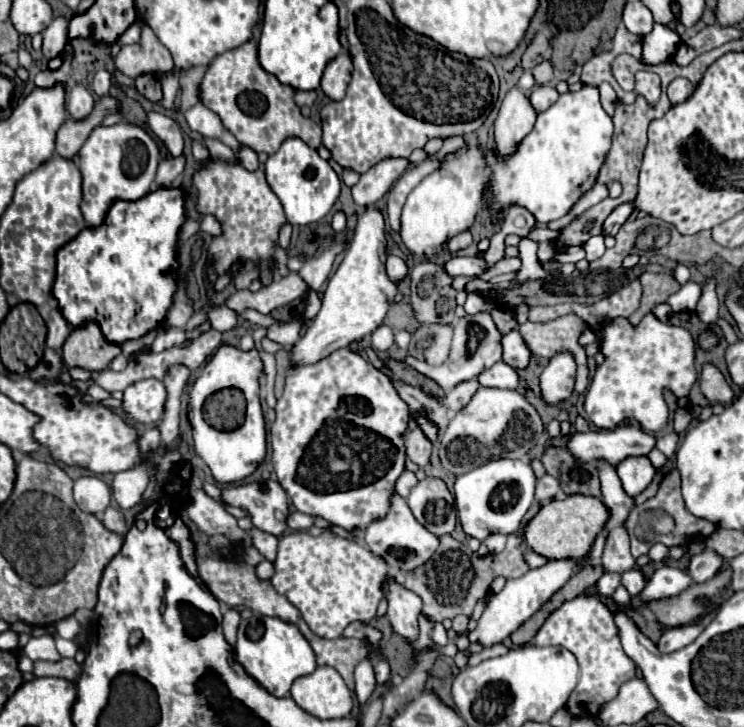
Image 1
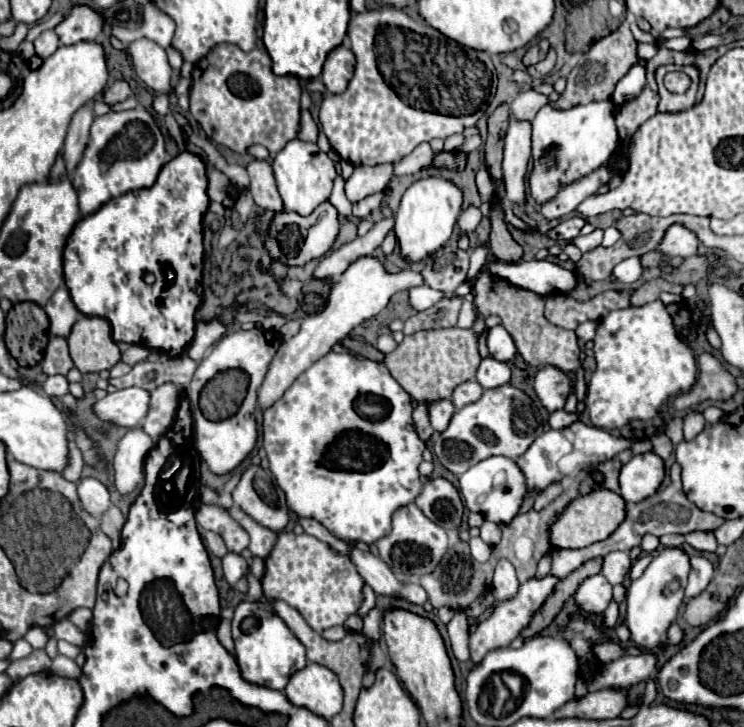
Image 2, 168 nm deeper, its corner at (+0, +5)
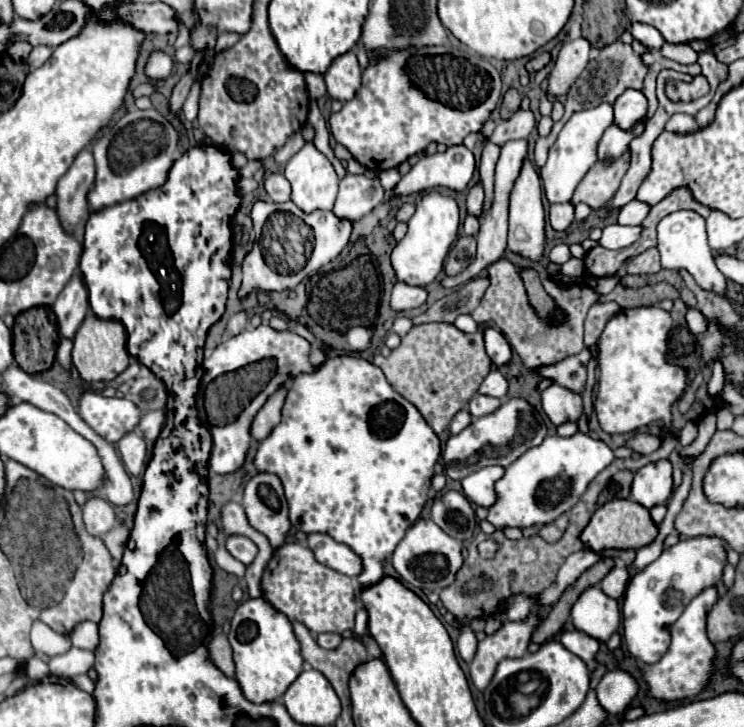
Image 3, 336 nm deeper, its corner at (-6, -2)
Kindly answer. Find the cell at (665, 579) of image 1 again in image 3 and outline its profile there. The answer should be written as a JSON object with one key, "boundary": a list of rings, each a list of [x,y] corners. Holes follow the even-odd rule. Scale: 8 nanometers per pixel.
{"boundary":[[[693,537],[693,539],[679,541],[677,545],[665,549],[657,561],[653,561],[649,567],[639,571],[627,585],[625,601],[623,601],[623,609],[621,609],[621,613],[623,613],[623,641],[629,649],[629,653],[633,657],[641,659],[643,663],[657,663],[665,655],[665,651],[669,649],[667,627],[679,619],[679,615],[683,613],[683,609],[687,607],[687,603],[695,595],[699,595],[705,587],[717,585],[717,581],[721,579],[725,561],[727,561],[727,557],[723,551],[723,541],[719,537]]]}

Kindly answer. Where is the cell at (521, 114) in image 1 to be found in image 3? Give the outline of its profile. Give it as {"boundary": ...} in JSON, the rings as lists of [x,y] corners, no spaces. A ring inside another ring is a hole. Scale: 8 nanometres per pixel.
{"boundary":[[[525,159],[519,171],[519,179],[515,179],[515,187],[511,189],[507,247],[527,259],[537,261],[543,255],[543,245],[545,245],[545,213],[543,213],[543,203],[541,203],[541,181],[533,163]]]}

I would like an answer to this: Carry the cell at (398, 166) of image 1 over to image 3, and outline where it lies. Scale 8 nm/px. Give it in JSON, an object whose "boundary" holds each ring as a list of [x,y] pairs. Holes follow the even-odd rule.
{"boundary":[[[347,175],[339,183],[339,195],[333,213],[341,219],[359,221],[363,215],[371,213],[383,201],[383,185],[379,177],[367,175]]]}

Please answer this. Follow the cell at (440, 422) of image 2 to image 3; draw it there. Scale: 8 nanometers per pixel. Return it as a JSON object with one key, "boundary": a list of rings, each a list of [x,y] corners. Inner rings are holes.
{"boundary":[[[461,409],[455,417],[453,417],[453,421],[451,421],[451,425],[449,425],[449,431],[451,431],[451,435],[457,435],[459,431],[463,431],[467,425],[471,423],[471,417],[469,417],[469,411],[467,409]]]}

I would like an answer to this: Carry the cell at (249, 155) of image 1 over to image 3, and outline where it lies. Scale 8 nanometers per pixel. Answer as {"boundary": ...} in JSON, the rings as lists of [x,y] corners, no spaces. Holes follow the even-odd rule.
{"boundary":[[[271,173],[271,175],[267,175],[263,187],[265,187],[267,195],[271,197],[271,201],[275,201],[275,203],[285,203],[285,201],[289,201],[291,185],[289,185],[289,181],[287,181],[281,173]]]}

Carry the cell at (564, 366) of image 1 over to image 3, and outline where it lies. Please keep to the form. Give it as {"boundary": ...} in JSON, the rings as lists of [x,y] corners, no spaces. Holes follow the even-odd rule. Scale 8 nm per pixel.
{"boundary":[[[557,383],[549,385],[541,393],[541,399],[543,399],[543,411],[553,421],[553,425],[577,421],[583,411],[581,395],[575,391],[567,391],[567,387],[559,387]]]}

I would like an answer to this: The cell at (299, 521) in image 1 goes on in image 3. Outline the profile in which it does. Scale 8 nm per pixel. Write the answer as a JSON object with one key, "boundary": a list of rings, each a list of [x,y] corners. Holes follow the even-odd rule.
{"boundary":[[[311,533],[307,537],[307,545],[313,549],[315,559],[319,563],[343,575],[357,577],[363,571],[363,561],[359,559],[359,555],[355,555],[351,547],[343,543],[335,543],[335,539],[331,539],[327,533]]]}

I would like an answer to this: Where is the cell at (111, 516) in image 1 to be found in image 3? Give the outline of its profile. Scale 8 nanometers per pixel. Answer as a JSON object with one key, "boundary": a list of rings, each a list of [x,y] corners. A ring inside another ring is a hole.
{"boundary":[[[119,523],[107,535],[103,535],[103,543],[107,545],[107,549],[111,553],[115,567],[119,567],[119,563],[121,563],[123,551],[127,547],[127,539],[129,539],[129,529],[125,527],[125,523]]]}

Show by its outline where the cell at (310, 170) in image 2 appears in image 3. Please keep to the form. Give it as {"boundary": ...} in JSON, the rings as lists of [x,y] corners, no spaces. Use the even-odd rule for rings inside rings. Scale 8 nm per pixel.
{"boundary":[[[307,143],[299,153],[295,153],[289,163],[285,165],[285,179],[291,183],[291,201],[305,213],[317,211],[317,209],[333,209],[335,197],[337,197],[337,173],[331,165],[331,161],[317,151],[313,143]]]}

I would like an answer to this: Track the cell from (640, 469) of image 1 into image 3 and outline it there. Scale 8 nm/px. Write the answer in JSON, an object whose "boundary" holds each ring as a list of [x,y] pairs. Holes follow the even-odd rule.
{"boundary":[[[669,461],[647,463],[635,473],[635,479],[631,485],[633,499],[645,509],[667,503],[671,491],[673,491],[673,477],[671,477]]]}

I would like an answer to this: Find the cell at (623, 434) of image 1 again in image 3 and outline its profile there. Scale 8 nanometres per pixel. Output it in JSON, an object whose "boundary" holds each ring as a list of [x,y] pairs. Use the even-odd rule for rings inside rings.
{"boundary":[[[575,433],[573,437],[545,437],[539,447],[523,453],[515,463],[505,469],[503,479],[497,481],[497,503],[489,509],[487,521],[497,529],[509,527],[529,527],[551,523],[579,501],[589,481],[593,481],[611,461],[615,459],[613,451],[597,439],[591,439],[585,433]]]}

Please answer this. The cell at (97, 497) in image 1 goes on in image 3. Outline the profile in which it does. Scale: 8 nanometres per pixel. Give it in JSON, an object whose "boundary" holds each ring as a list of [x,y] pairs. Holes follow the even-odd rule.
{"boundary":[[[91,497],[83,505],[83,521],[91,535],[101,537],[115,527],[113,505],[101,497]]]}

